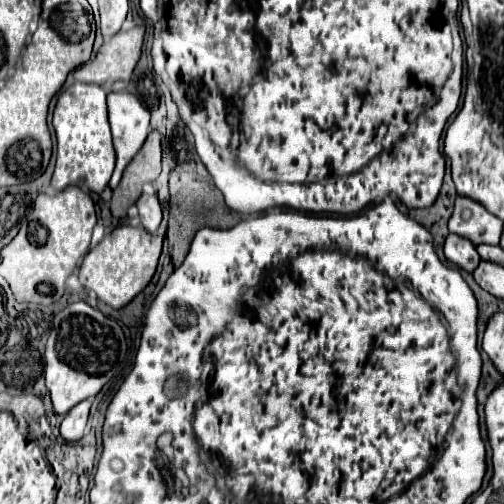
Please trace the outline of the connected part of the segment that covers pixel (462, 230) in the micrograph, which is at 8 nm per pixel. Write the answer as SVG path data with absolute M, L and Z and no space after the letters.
M458 195L452 217L448 221L450 233L470 239L474 245L498 245L502 235L502 221L488 213L478 201Z

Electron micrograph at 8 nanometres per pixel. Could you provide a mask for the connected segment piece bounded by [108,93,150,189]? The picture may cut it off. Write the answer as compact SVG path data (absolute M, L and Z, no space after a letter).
M110 93L108 115L110 115L110 127L112 127L114 147L116 147L116 169L110 179L110 187L114 189L122 177L124 167L140 151L148 135L150 113L142 107L142 103L134 95Z

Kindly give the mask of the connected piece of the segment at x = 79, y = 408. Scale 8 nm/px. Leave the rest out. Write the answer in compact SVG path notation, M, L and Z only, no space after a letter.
M82 401L76 407L72 407L66 415L64 421L60 423L60 435L66 441L78 441L84 435L84 427L88 421L88 411L90 411L90 401Z

